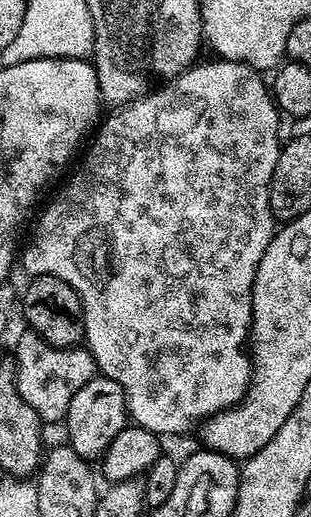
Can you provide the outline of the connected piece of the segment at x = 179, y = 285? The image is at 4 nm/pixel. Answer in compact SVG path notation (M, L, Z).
M211 59L203 65L197 63L191 65L186 71L185 76L177 75L171 80L165 80L161 89L153 88L151 91L139 96L135 101L119 106L112 114L105 116L99 122L98 128L95 130L94 136L91 138L90 144L83 150L82 156L79 158L78 164L71 170L72 178L65 183L60 189L60 194L49 203L44 209L44 214L36 221L36 230L32 233L32 238L28 241L28 246L22 249L22 265L24 261L24 269L28 275L32 277L40 276L47 272L51 275L60 274L60 280L70 281L73 287L80 289L80 297L84 297L84 307L88 309L88 328L82 331L82 337L88 340L86 348L92 354L92 358L96 361L96 368L103 376L114 379L114 383L118 383L118 387L122 387L124 398L128 400L128 416L135 424L142 429L149 429L151 433L157 435L165 435L164 433L188 433L197 428L201 423L213 417L216 413L221 413L223 409L230 409L234 405L239 405L248 393L248 386L252 384L252 359L249 350L245 348L246 342L250 337L252 328L252 283L254 275L258 271L258 263L262 259L262 255L266 251L266 247L272 242L272 235L278 228L278 222L270 211L270 183L274 175L274 167L278 163L278 155L282 148L280 137L280 121L281 114L276 108L276 102L272 99L269 86L266 84L259 72L251 69L248 65L243 65L240 61L226 61L223 59Z

